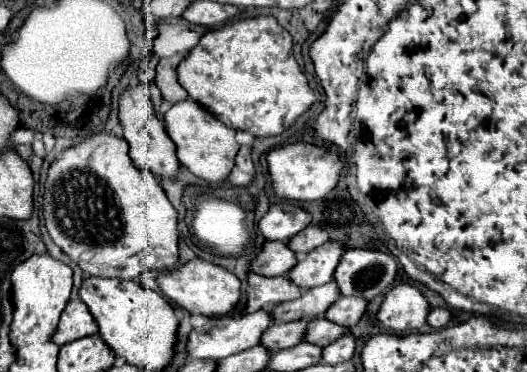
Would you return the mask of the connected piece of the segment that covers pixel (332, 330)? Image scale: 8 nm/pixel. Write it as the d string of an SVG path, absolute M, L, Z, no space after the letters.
M318 318L314 322L310 322L310 328L306 330L304 342L310 344L318 344L318 346L328 346L330 342L334 342L336 338L340 338L346 330L334 322L328 322L326 318Z

